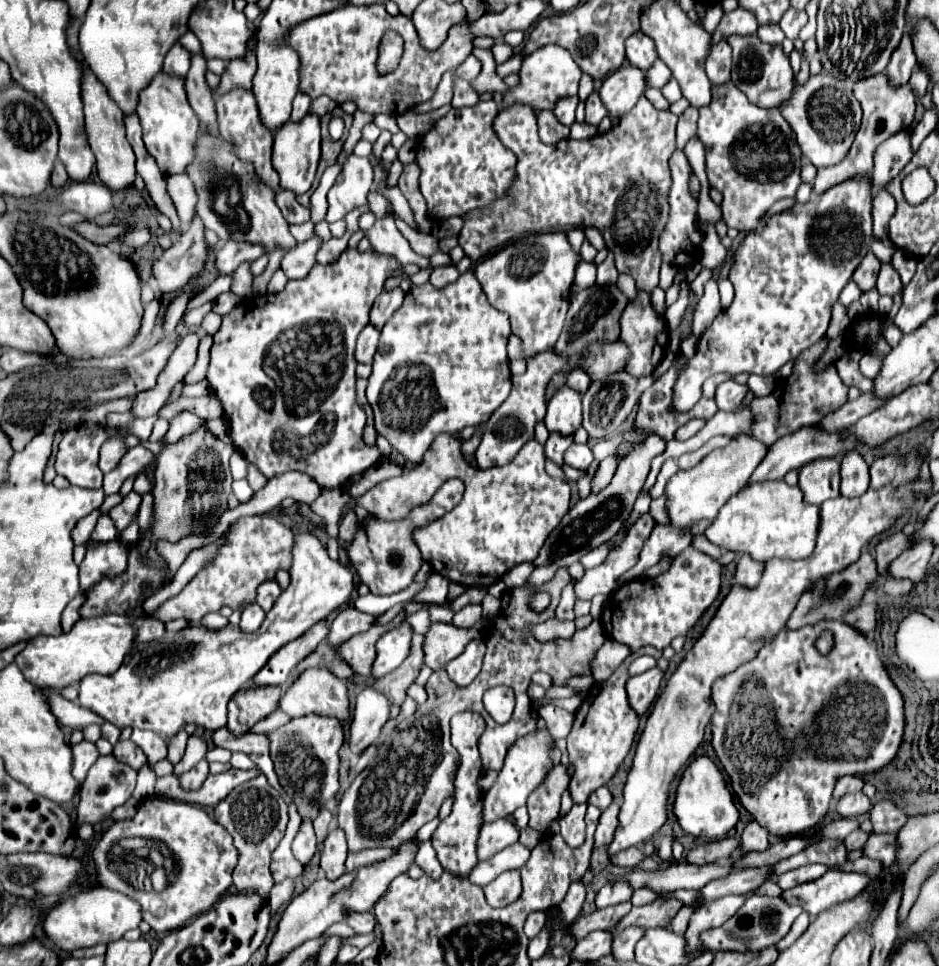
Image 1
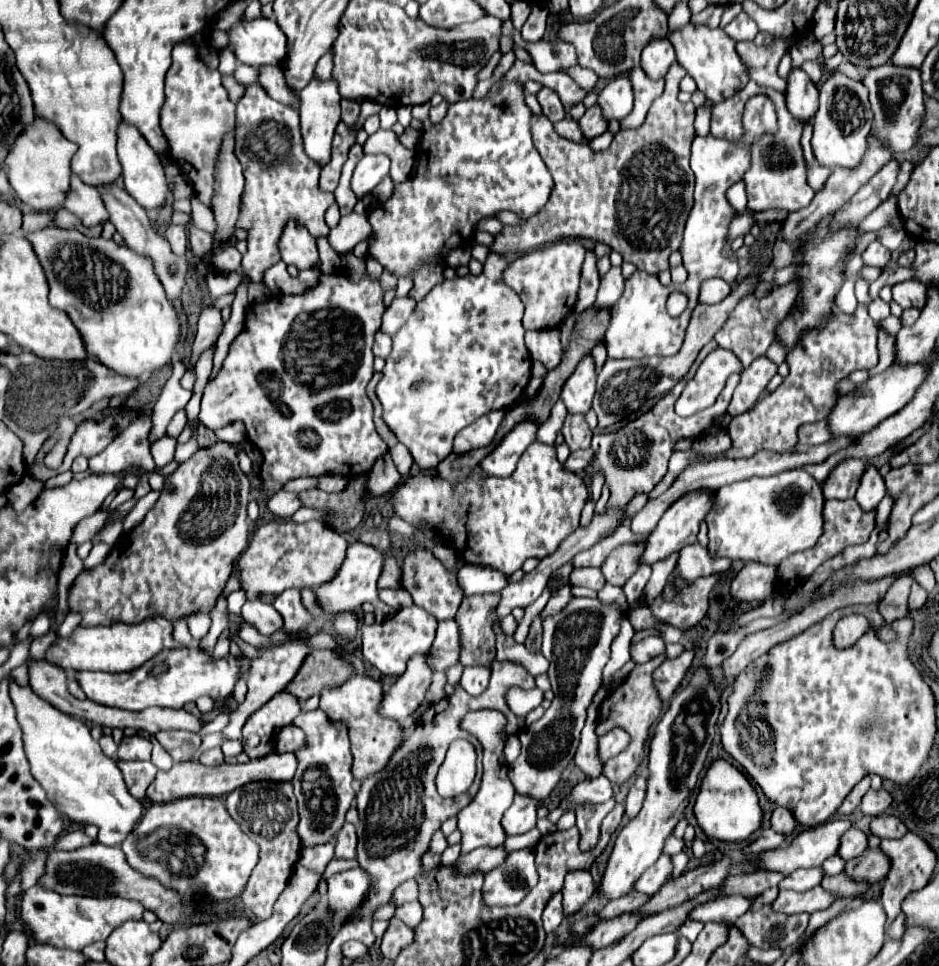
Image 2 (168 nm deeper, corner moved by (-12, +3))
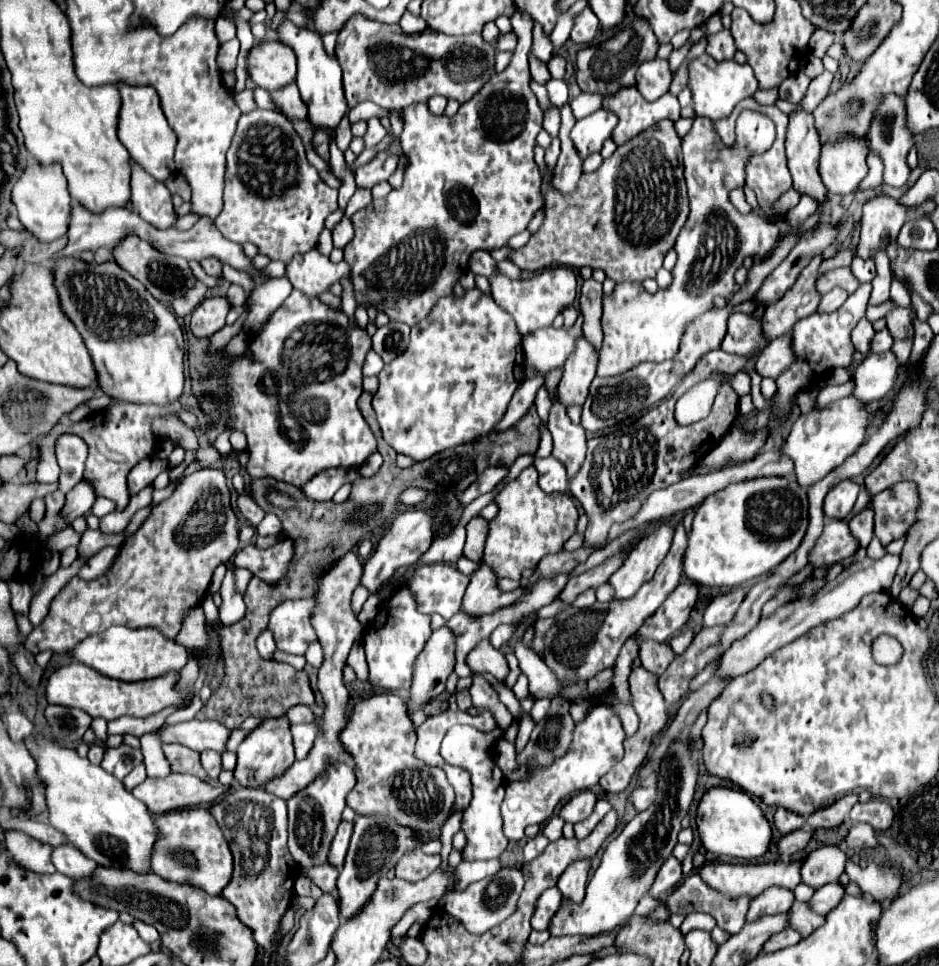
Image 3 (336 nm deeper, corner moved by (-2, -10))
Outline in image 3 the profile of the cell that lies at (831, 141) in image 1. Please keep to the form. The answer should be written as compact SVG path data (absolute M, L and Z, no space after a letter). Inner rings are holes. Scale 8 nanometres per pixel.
M842 136L836 142L822 144L818 174L824 186L836 194L854 192L868 174L868 146L864 138Z

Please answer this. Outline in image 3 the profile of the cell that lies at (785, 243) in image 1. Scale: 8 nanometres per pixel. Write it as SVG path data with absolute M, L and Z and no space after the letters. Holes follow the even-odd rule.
M714 372L710 378L698 382L684 396L680 396L676 402L676 410L674 410L676 422L680 426L688 426L688 424L694 424L694 422L706 418L714 404L720 384L722 384L722 374Z

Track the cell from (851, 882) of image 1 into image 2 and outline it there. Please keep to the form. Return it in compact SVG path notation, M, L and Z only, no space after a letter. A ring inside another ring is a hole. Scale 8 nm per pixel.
M814 887L804 893L780 891L772 903L772 909L774 909L774 913L786 913L786 915L814 913L814 911L830 907L834 901L836 901L834 895L826 893L822 887Z

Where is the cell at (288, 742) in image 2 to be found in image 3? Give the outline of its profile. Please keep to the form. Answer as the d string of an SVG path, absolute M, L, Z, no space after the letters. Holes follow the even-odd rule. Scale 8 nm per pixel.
M298 724L298 726L292 726L296 760L302 760L310 752L310 748L314 744L314 738L316 738L316 732L318 732L318 724Z

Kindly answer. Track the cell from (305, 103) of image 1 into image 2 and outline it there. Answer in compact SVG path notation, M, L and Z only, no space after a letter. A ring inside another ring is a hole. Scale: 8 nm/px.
M328 51L320 61L318 61L318 67L316 67L316 73L314 73L318 79L326 81L330 79L332 75L332 51Z

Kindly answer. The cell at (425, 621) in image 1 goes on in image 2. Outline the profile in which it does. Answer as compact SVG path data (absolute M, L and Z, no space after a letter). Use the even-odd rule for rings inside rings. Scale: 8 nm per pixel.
M410 549L406 559L404 559L404 565L402 565L402 587L412 595L414 603L426 611L430 611L438 621L442 619L454 619L460 603L462 603L462 597L464 597L464 591L460 589L458 581L456 581L456 573L458 569L464 565L459 557L456 561L456 569L454 571L448 571L440 559L436 559L430 551L426 549Z

